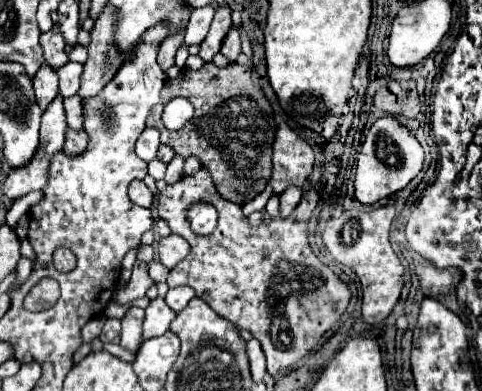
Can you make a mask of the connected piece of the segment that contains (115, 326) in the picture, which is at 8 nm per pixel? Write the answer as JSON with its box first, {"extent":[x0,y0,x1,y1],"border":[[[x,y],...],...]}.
{"extent":[101,319,121,343],"border":[[[107,319],[103,333],[101,333],[101,341],[103,343],[119,343],[119,335],[121,335],[121,321],[119,319]]]}

